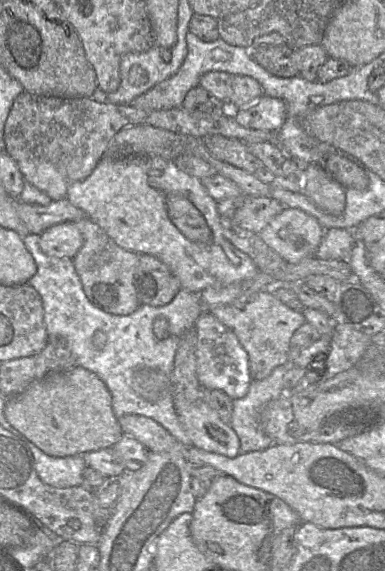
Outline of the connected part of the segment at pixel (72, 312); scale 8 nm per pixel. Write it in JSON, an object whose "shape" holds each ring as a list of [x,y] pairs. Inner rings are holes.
{"shape":[[[29,233],[23,237],[23,242],[37,265],[36,274],[27,283],[42,298],[44,324],[48,336],[64,337],[77,366],[95,373],[106,384],[112,396],[112,408],[117,419],[129,414],[151,418],[182,444],[192,445],[181,426],[171,393],[166,392],[158,400],[145,399],[132,389],[130,380],[136,370],[144,368],[161,371],[171,376],[181,336],[195,327],[196,321],[204,312],[200,293],[181,289],[165,306],[141,305],[129,315],[107,313],[93,305],[87,298],[73,260],[68,257],[57,258],[46,255],[40,249],[39,239],[39,235]],[[159,316],[166,317],[170,325],[171,335],[164,340],[157,339],[153,332],[153,322]],[[96,331],[102,331],[107,335],[107,342],[102,350],[96,349],[92,343]]]}

